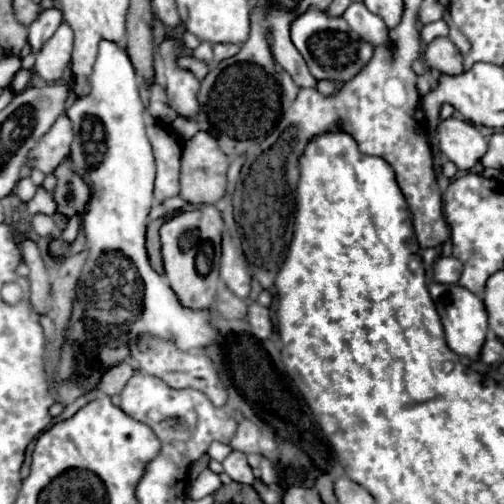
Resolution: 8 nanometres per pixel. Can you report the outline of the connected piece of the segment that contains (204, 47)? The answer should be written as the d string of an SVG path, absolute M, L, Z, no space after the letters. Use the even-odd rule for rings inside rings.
M203 41L197 49L193 49L191 55L193 55L195 59L201 59L201 61L205 61L205 63L211 63L211 61L213 61L213 49L211 49L211 43Z

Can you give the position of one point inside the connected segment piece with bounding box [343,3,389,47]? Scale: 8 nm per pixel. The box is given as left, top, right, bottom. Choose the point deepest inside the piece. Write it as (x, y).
(362, 21)

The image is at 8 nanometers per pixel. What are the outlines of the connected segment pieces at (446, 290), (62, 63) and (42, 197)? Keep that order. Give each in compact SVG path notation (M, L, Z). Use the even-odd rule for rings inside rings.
M429 283L429 295L437 305L437 313L443 321L445 327L445 339L447 345L457 353L457 355L465 355L471 359L479 359L479 351L481 345L485 341L487 335L487 311L485 305L479 297L475 297L475 293L463 289L461 285L439 285L439 283Z
M61 23L53 37L37 53L35 73L45 81L57 81L63 75L63 69L69 65L73 47L73 33L67 23Z
M39 189L37 195L27 203L27 211L29 211L31 215L35 215L35 213L51 215L51 217L57 221L59 227L65 227L65 219L63 219L61 215L55 213L55 201L53 201L53 195L51 195L49 191L45 191L45 189Z

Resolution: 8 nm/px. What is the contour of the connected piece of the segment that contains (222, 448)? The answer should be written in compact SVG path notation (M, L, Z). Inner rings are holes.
M211 443L211 447L209 447L209 451L207 451L207 455L211 457L211 459L215 459L215 461L223 461L223 457L227 457L227 453L231 453L233 449L229 447L229 445L223 445L223 443Z

